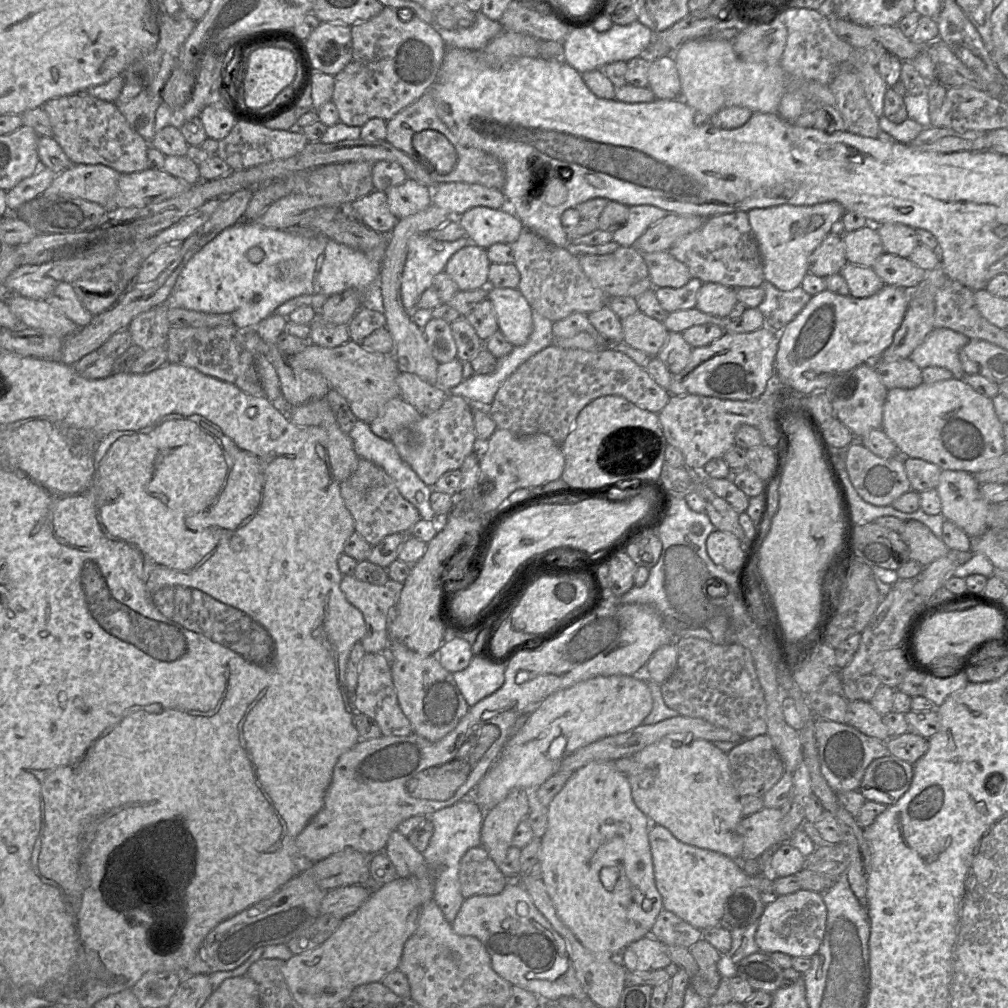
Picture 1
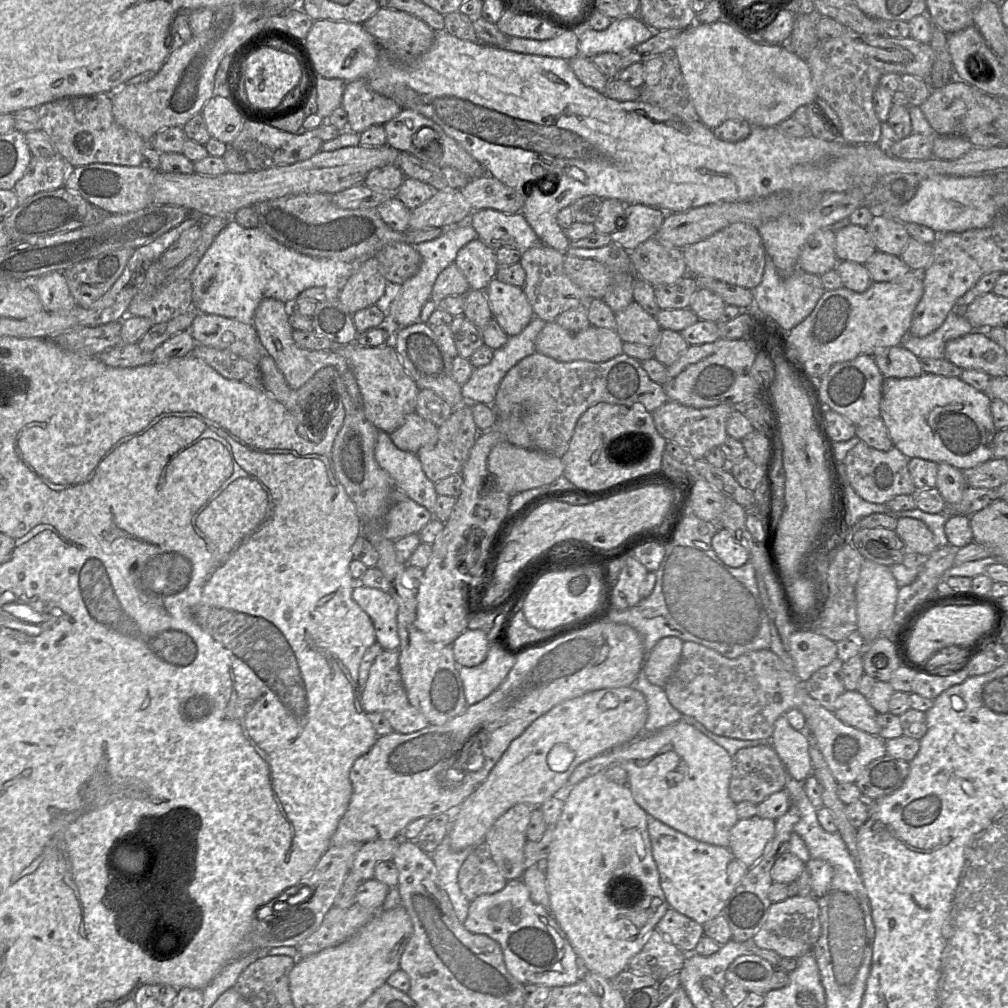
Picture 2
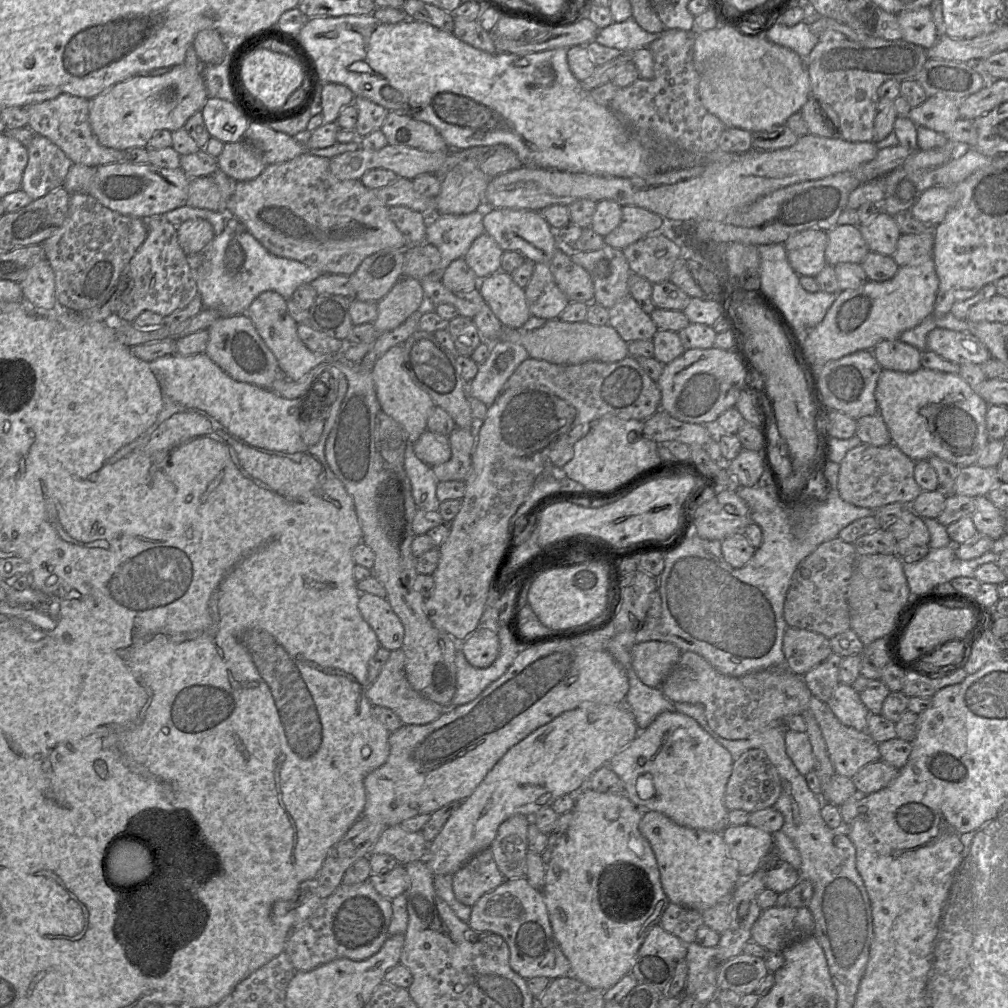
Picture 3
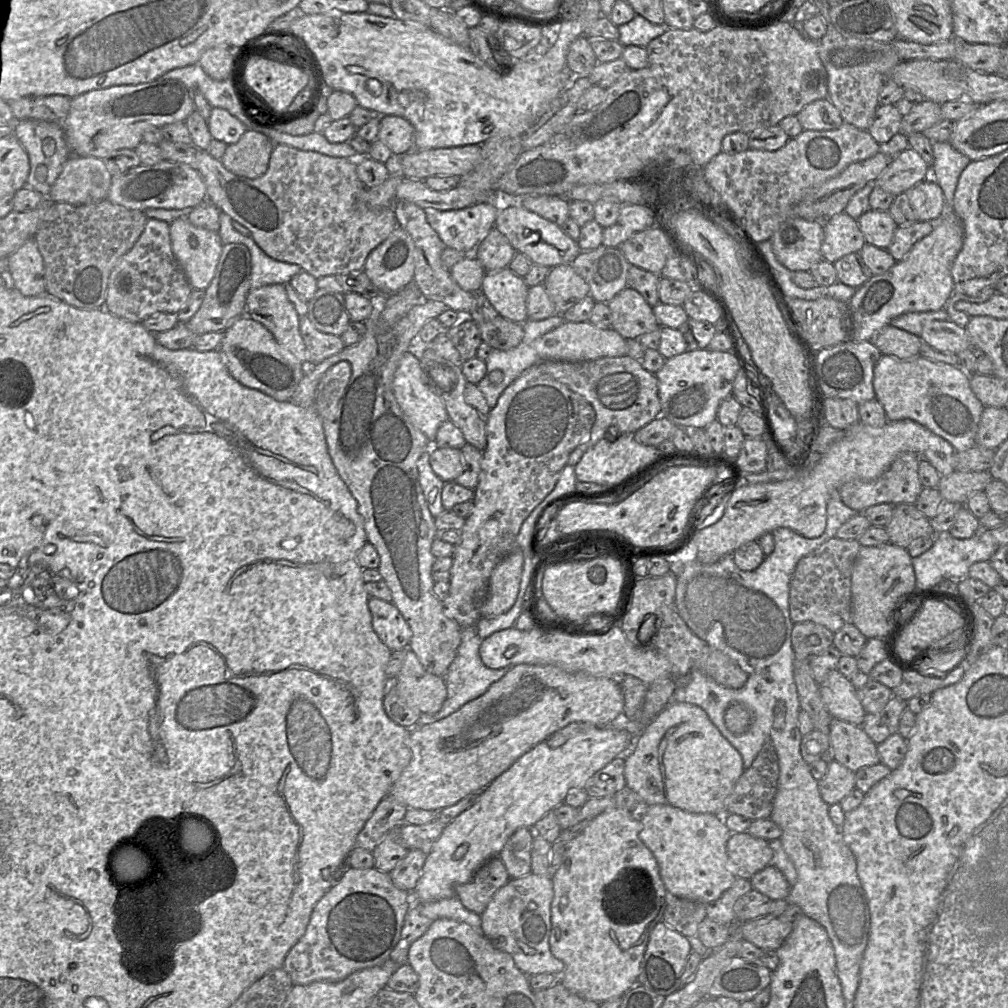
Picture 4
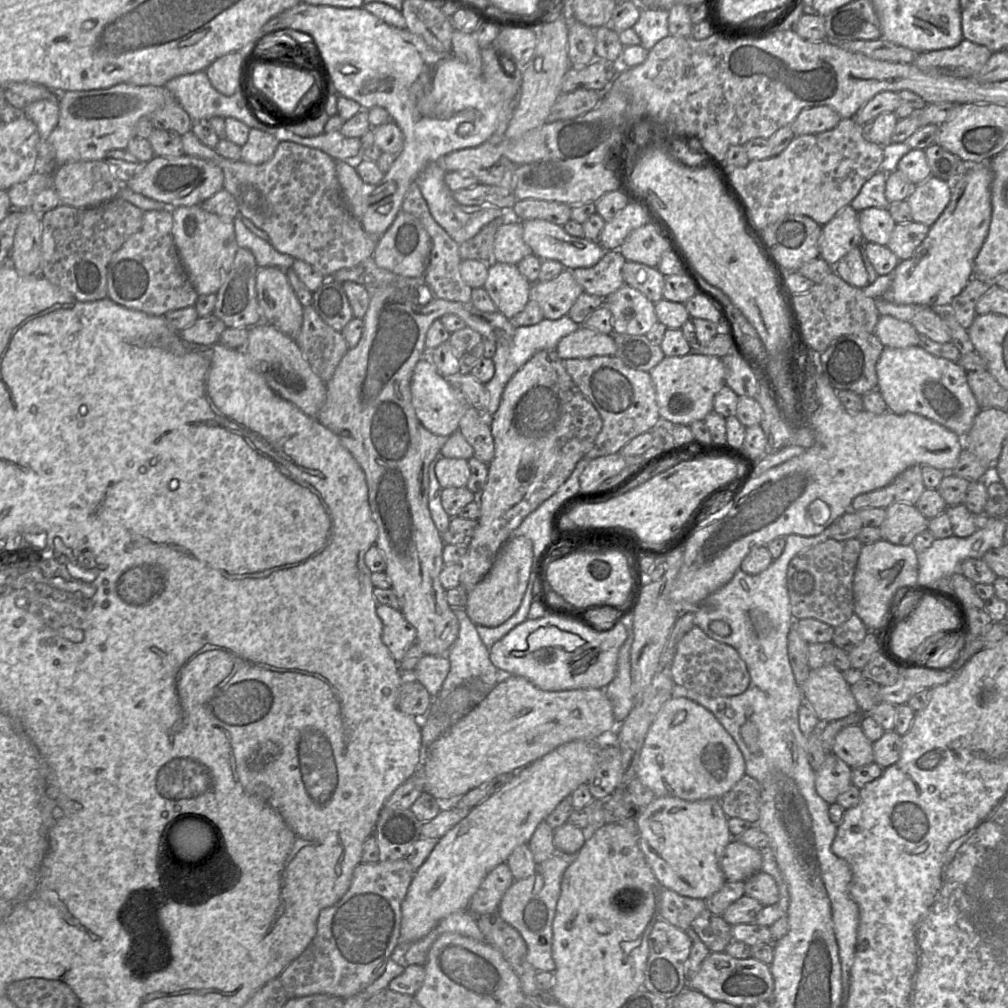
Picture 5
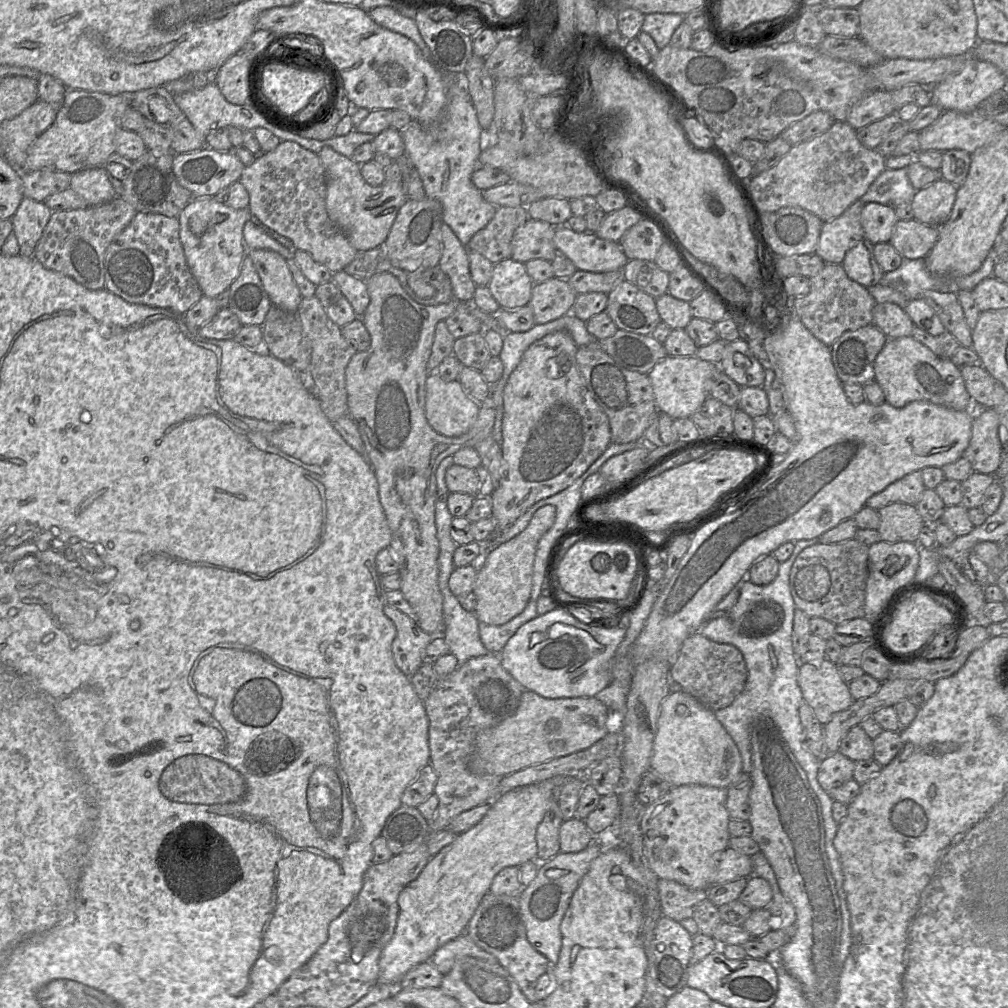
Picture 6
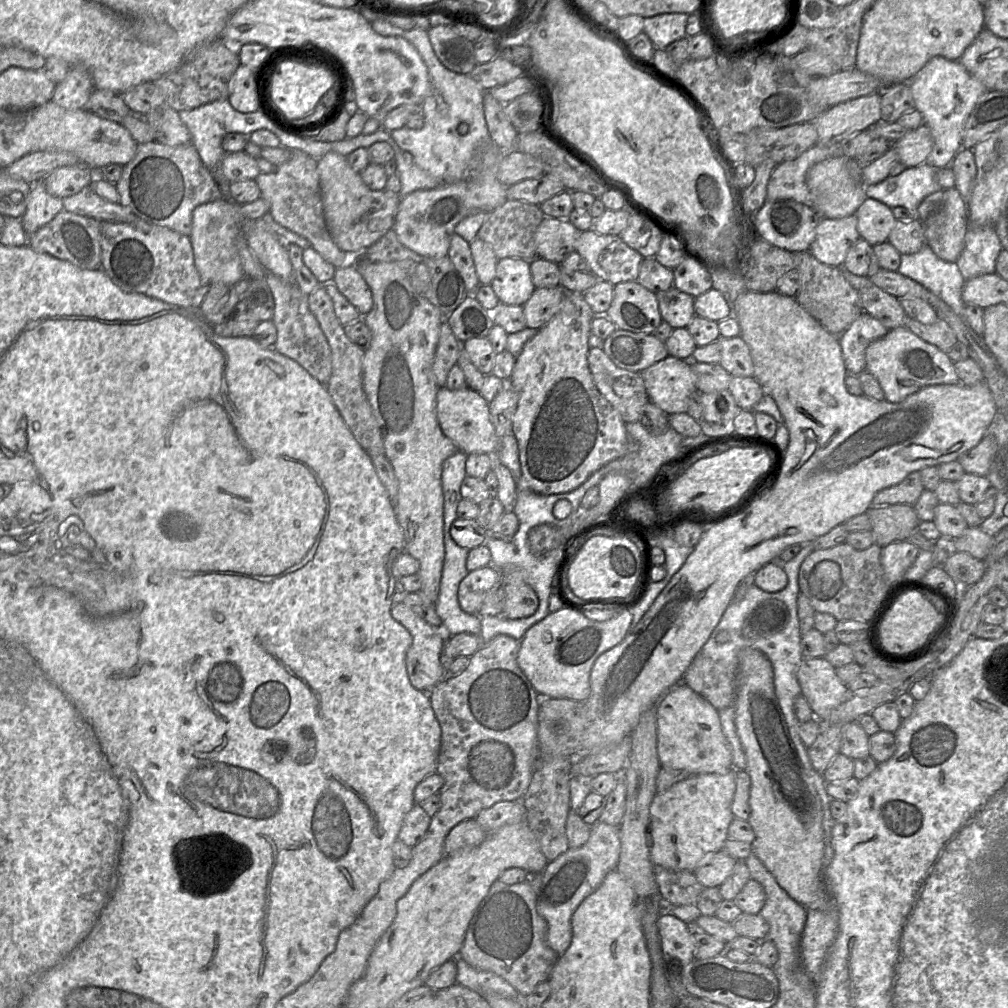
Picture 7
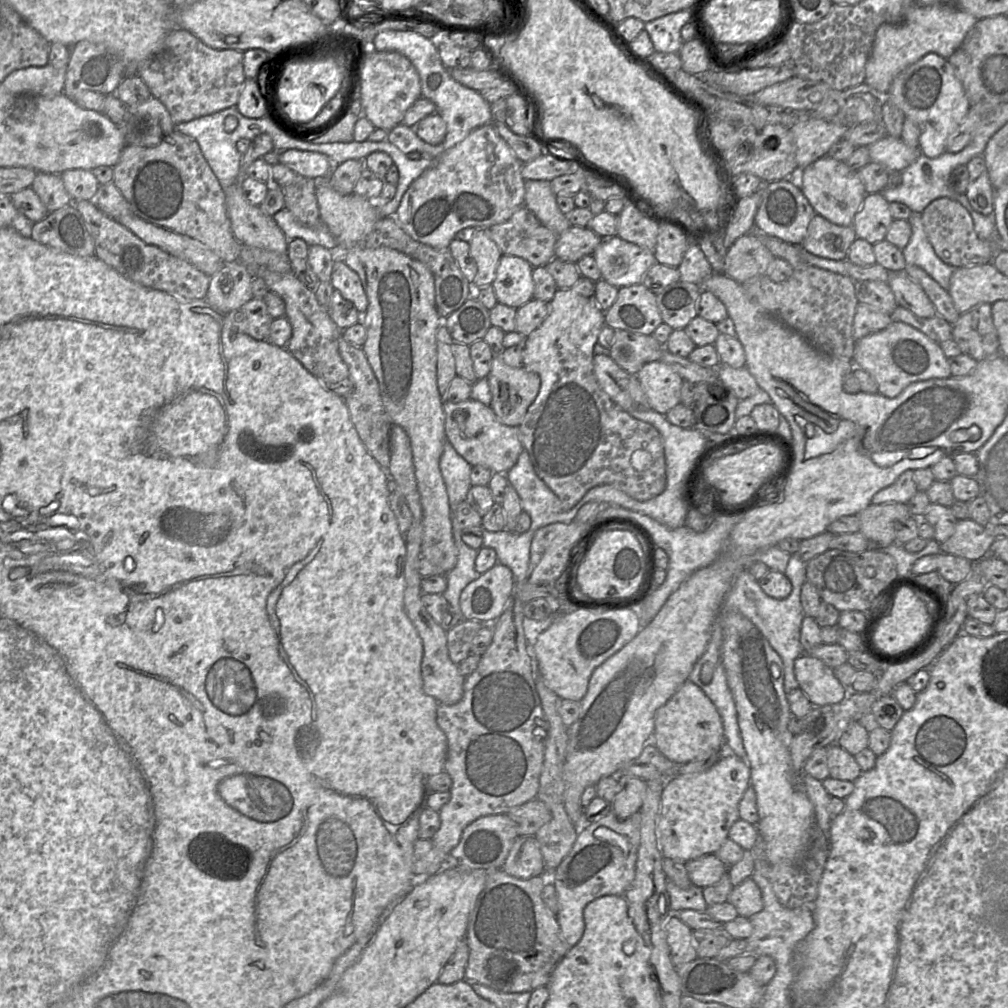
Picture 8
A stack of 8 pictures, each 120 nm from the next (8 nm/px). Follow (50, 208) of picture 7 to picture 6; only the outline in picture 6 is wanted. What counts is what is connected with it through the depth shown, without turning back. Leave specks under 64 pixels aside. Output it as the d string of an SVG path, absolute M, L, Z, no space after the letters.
M24 197L11 218L13 232L19 243L19 255L31 258L48 224L52 211L44 202Z

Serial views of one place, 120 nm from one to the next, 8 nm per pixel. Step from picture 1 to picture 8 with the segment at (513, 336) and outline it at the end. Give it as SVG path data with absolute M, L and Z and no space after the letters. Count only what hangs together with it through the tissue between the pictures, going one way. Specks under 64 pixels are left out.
M503 254L491 284L498 303L518 309L534 298L533 268L521 257Z

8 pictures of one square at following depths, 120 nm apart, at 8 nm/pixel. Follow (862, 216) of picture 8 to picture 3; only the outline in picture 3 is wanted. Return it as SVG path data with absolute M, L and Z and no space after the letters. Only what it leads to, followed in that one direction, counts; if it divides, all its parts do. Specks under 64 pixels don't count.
M879 212L868 222L859 225L869 251L892 256L901 236L895 218L886 212Z

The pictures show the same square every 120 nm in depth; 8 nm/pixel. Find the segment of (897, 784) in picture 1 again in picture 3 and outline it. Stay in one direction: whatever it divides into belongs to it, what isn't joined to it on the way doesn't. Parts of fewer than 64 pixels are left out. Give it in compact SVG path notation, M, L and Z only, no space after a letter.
M878 760L862 767L852 780L858 791L869 795L889 786L898 773L899 769L883 760Z

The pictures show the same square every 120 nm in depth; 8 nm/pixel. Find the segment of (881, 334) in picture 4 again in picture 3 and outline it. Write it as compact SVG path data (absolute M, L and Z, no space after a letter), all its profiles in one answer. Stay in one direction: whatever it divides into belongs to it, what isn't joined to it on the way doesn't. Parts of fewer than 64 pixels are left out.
M900 339L882 341L872 353L882 369L913 373L922 367L921 352Z

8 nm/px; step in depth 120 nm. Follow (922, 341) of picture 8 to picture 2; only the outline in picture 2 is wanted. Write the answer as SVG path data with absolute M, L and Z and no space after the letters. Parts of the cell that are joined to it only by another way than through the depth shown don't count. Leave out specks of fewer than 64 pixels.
M926 374L915 378L886 378L880 418L892 444L907 458L946 463L957 469L974 468L993 459L997 430L991 415L991 397L960 377Z

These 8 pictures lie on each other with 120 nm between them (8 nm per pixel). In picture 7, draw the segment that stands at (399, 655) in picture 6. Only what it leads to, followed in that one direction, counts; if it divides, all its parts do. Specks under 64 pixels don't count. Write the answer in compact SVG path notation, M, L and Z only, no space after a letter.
M399 579L396 580L390 613L397 622L408 630L412 637L412 643L407 651L405 659L410 683L418 690L429 692L448 676L448 672L441 665L440 654L447 638L449 638L451 635L444 634L441 629L429 625L407 606L405 606L403 604L403 600L407 594L408 592L403 589Z

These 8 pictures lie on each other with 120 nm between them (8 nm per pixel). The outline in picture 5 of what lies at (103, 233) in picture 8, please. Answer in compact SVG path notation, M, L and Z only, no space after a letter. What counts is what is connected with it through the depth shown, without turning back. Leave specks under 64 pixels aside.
M171 208L144 211L141 228L131 235L116 251L107 267L107 298L125 308L140 311L148 315L163 316L165 313L193 306L198 294L193 288L185 268L180 260L174 238Z

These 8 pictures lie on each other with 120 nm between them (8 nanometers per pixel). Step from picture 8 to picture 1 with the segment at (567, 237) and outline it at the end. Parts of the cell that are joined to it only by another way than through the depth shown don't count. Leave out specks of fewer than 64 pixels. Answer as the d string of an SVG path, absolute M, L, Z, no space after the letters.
M473 243L453 254L443 270L457 284L459 291L488 286L489 261L487 249Z

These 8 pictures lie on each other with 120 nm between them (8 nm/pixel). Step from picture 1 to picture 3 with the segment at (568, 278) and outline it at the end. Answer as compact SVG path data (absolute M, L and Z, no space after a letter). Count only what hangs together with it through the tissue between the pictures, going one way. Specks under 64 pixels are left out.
M535 263L524 292L530 315L546 320L559 318L570 303L556 284L550 265L546 263Z

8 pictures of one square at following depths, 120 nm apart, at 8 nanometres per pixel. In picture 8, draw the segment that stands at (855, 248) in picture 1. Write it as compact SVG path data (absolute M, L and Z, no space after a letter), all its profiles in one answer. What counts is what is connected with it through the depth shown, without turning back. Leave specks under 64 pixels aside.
M816 214L809 223L802 247L821 258L845 261L856 238L852 225L839 226Z

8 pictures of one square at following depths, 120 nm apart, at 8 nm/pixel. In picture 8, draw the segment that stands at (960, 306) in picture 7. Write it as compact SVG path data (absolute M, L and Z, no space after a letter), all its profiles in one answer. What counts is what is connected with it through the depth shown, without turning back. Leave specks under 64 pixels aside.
M911 211L908 222L912 235L907 246L901 250L906 265L915 265L923 269L939 285L948 291L950 278L955 271L951 265L944 263L935 253L922 223L921 213Z

